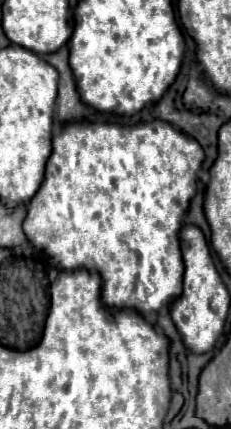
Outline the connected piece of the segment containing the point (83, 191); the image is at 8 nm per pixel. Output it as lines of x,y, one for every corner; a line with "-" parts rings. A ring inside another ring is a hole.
161,120
141,122
132,126
122,126
114,123
69,123
59,135
53,137
53,151
47,159
45,167
45,179
35,193
35,197
27,205
27,219
25,219
25,235
27,239
41,249
53,265
73,271
73,269
87,269
97,271
101,275
101,299
111,309
135,309
141,315
153,315
161,307
169,307
182,293
184,264
181,249
179,249
179,229
183,223
183,215
189,207
191,197
197,189
197,171
203,163
203,149
195,139
189,139
181,131
173,129
169,123
161,123

